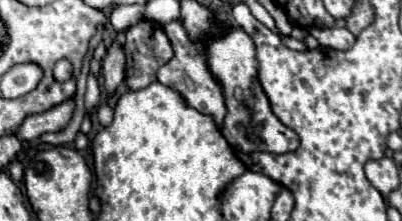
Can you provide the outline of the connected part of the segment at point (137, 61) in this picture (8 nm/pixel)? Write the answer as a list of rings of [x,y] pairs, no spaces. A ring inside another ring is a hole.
[[[139,20],[135,26],[125,30],[125,86],[129,90],[147,88],[155,82],[155,74],[161,64],[167,64],[173,58],[173,48],[165,30],[151,22]]]

